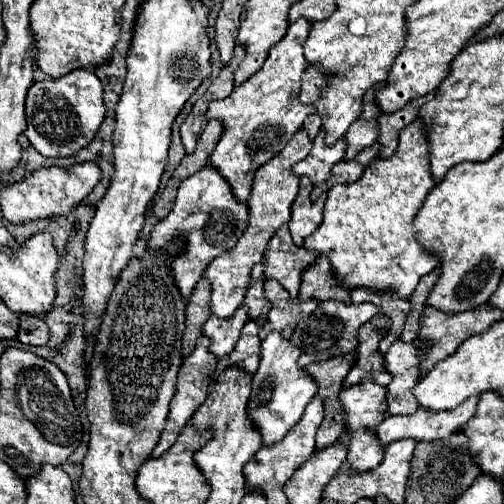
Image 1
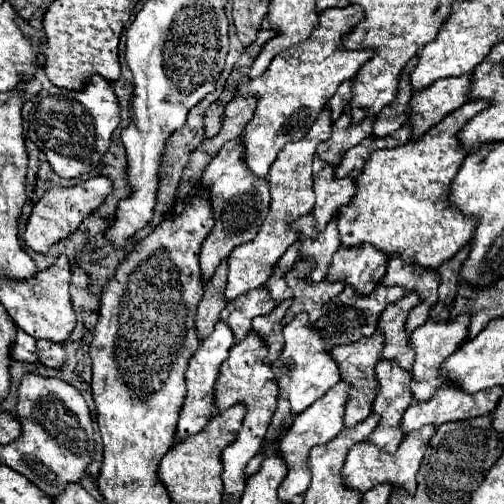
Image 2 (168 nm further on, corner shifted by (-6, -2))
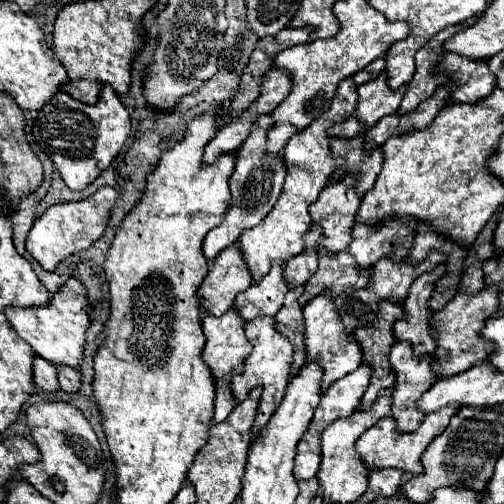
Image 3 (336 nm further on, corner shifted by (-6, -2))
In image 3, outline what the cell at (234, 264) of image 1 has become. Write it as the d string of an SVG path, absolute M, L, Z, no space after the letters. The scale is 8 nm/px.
M350 78L340 82L330 110L326 114L322 114L322 118L318 118L306 130L296 132L290 138L290 142L286 144L286 148L282 150L282 158L286 164L286 182L284 182L282 194L280 194L278 202L274 204L274 208L270 210L270 214L258 226L244 230L238 240L254 284L258 284L262 280L262 276L266 276L270 272L272 262L288 262L292 256L296 256L304 250L302 234L308 230L308 226L312 222L310 214L308 214L308 206L312 202L316 202L318 194L322 192L322 188L328 184L328 178L336 170L336 162L330 158L330 152L328 152L326 130L330 126L346 120L354 112L356 102L358 102L358 94L356 94L356 86L350 82Z

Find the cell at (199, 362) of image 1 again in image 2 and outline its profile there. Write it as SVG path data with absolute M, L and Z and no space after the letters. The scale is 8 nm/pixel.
M218 322L214 326L214 332L204 338L200 342L200 348L194 352L194 356L190 358L188 370L186 370L186 386L188 386L188 396L184 402L184 408L180 412L180 422L178 422L178 440L200 432L210 418L214 418L220 410L214 410L214 388L216 388L216 380L218 380L218 372L220 372L220 364L226 360L230 346L234 344L234 334L230 330L230 326L226 326L226 322Z

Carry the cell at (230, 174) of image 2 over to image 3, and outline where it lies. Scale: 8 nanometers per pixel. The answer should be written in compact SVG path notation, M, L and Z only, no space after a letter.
M260 116L252 124L248 138L234 152L236 166L230 176L232 200L228 206L228 212L224 216L224 222L206 234L204 244L202 244L202 250L204 250L204 256L208 262L212 262L224 248L232 246L240 238L242 230L258 226L268 216L268 212L272 210L272 206L276 204L276 200L282 192L284 178L286 178L286 166L284 166L280 154L266 154L266 126L270 126L270 118Z

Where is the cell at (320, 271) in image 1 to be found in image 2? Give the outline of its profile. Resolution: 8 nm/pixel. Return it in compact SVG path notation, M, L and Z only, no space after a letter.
M340 246L332 258L328 278L350 284L356 294L370 294L370 290L374 290L374 286L384 278L386 262L386 254L374 250L374 246Z

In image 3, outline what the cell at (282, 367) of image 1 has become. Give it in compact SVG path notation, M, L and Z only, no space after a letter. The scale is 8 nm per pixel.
M322 292L314 300L304 306L304 348L306 360L316 362L322 368L322 394L330 388L332 382L344 378L346 374L354 372L362 364L362 350L354 342L352 334L342 330L342 322L338 322L338 314L334 314L334 304L330 292Z

